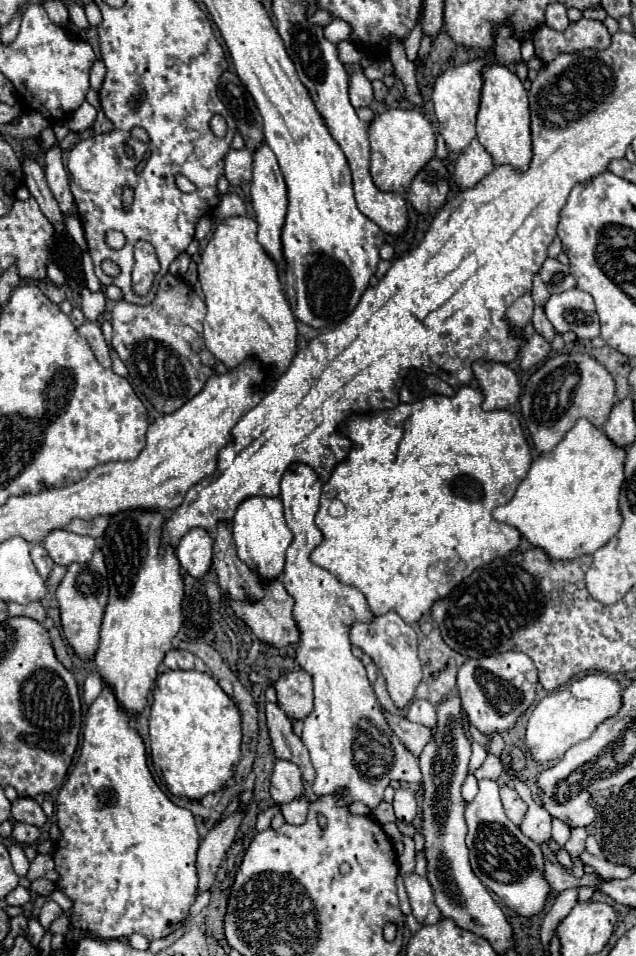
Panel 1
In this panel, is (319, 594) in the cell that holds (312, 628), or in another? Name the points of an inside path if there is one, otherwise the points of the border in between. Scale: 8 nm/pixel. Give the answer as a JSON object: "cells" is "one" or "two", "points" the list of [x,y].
{"cells":"one","points":[[325,617],[320,606]]}

